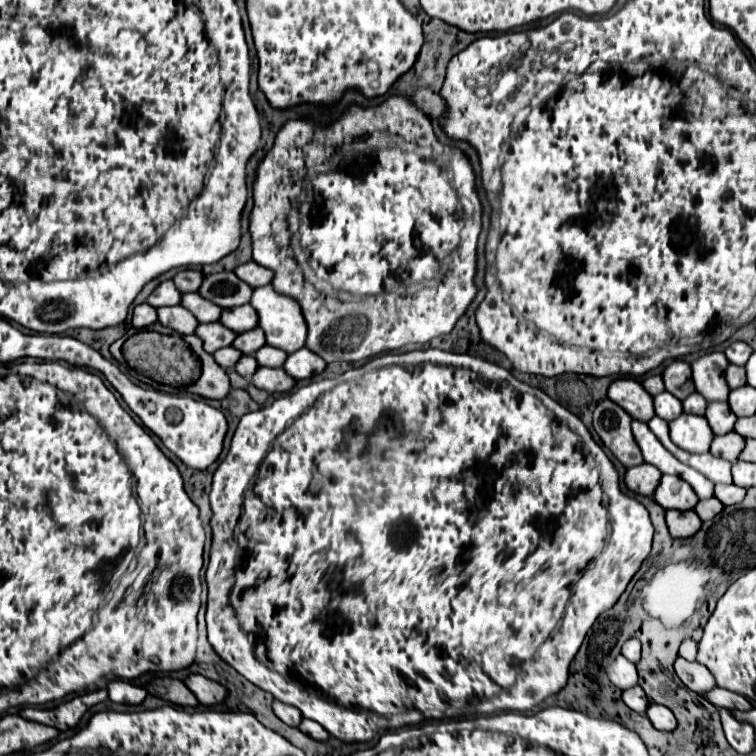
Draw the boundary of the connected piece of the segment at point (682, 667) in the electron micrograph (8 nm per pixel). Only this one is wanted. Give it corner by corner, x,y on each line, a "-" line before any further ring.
678,658
674,662
674,672
690,690
698,694
704,694
706,690
712,690
716,686
712,674
704,670
704,666
700,666
698,662
688,662
684,658

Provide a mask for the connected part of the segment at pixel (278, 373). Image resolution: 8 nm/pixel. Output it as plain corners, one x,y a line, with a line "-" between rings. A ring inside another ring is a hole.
260,368
254,376
252,376
252,384
256,388
262,388
270,394
274,392
290,392
296,384
296,380
292,380
288,374
284,374
282,368

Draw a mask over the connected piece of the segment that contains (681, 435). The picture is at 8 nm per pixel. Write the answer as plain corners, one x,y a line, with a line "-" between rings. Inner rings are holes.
680,414
676,420
670,422
670,438
686,452
704,454
710,450
714,434
704,416

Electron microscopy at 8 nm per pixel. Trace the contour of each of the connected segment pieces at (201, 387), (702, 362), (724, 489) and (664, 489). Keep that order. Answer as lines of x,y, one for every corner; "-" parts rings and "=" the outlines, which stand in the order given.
196,334
184,336
184,340
190,344
194,354
202,360
202,376
194,384
188,386
188,392
198,394
202,398
210,398
210,400
226,398
230,392
230,378
228,378
226,370
222,366
218,366
216,360
212,358
212,354
208,354
202,348
202,342
=
724,352
704,354
692,364
694,386
708,402
728,400
730,390
724,378
726,368
728,368
728,358
724,356
=
716,484
716,498
724,504
724,506
732,506
742,502
746,496
746,490
736,486
736,484
=
662,476
656,492
654,492
654,500
664,508
664,510
692,510
698,502
696,492
682,480
676,476

